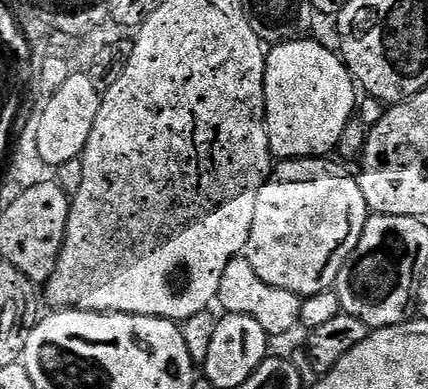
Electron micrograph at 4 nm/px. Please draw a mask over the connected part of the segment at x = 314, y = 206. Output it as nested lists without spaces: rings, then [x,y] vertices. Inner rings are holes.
[[[325,157],[286,159],[272,168],[263,185],[255,205],[255,225],[251,225],[247,257],[251,261],[251,269],[255,269],[267,285],[287,289],[302,297],[332,291],[336,288],[339,273],[343,273],[349,258],[355,253],[371,212],[356,178],[348,175],[340,167],[340,162],[329,162],[333,161]]]

